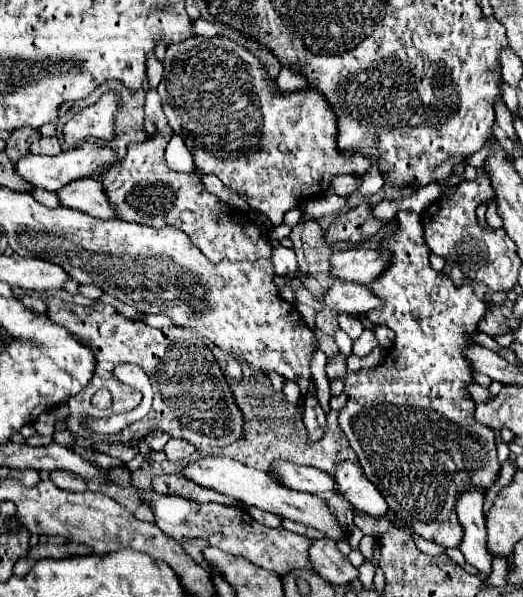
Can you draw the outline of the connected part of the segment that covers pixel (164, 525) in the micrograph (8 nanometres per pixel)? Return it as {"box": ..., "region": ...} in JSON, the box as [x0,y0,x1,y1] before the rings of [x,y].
{"box":[142,491,312,575],"region":[[[156,491],[144,493],[142,497],[146,503],[152,505],[156,525],[166,535],[176,539],[178,543],[182,543],[184,539],[190,539],[190,537],[200,537],[200,539],[206,539],[212,547],[218,547],[226,553],[242,555],[248,561],[252,561],[254,565],[276,571],[280,575],[284,575],[292,569],[312,569],[312,565],[308,561],[308,547],[310,547],[308,537],[290,533],[284,527],[278,527],[278,529],[264,527],[258,521],[254,521],[246,509],[226,507],[226,505],[218,505],[218,503],[202,505],[196,501],[188,501],[184,497],[160,495]]]}

